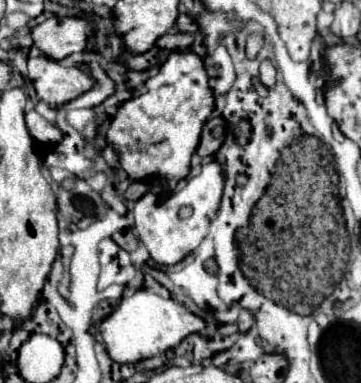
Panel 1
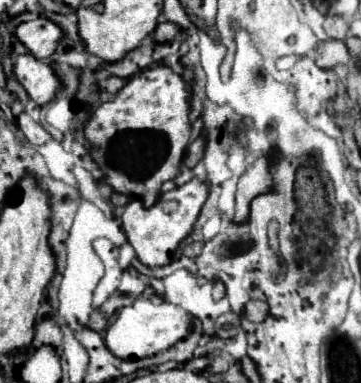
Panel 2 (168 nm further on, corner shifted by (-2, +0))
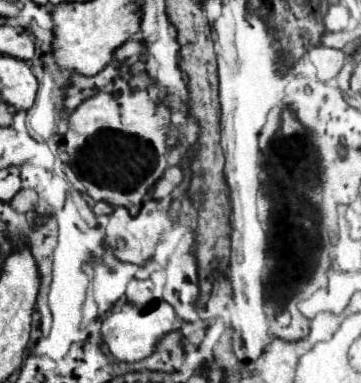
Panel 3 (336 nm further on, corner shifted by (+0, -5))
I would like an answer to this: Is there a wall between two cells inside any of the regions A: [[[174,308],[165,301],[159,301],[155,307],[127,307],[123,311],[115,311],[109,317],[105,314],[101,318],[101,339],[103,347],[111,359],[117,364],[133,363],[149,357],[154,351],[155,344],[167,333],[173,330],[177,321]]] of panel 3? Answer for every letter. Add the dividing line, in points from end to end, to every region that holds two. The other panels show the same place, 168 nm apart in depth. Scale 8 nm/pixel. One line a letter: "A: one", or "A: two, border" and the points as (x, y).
A: one

